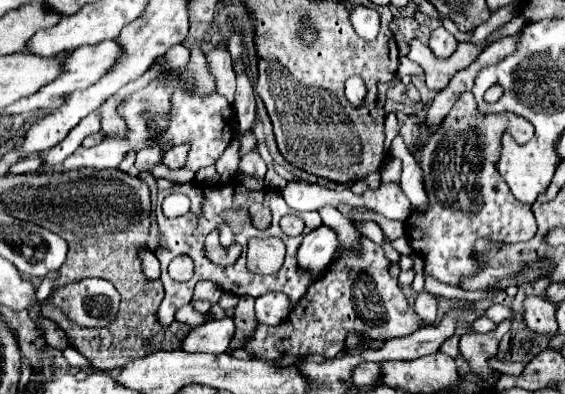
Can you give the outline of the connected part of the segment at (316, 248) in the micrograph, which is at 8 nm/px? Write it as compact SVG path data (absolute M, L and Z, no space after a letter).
M321 224L317 230L313 230L303 238L303 244L297 252L297 260L301 268L305 268L311 276L315 276L317 272L321 272L321 268L325 268L325 264L329 264L335 248L337 248L335 230Z

